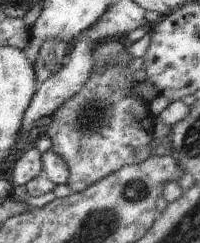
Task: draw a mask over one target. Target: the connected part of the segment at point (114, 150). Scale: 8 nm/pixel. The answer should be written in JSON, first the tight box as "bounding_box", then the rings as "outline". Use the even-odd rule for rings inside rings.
{"bounding_box":[45,38,158,193],"outline":[[[111,38],[97,44],[92,78],[81,92],[52,114],[53,121],[45,130],[51,139],[51,148],[65,159],[70,168],[68,186],[75,193],[82,193],[125,165],[141,164],[158,155],[149,147],[149,142],[153,140],[155,122],[148,104],[145,105],[143,99],[128,94],[137,82],[133,82],[132,73],[127,73],[133,58],[125,54],[124,47],[121,38]],[[115,56],[119,58],[118,65],[103,72],[105,60]]]}

